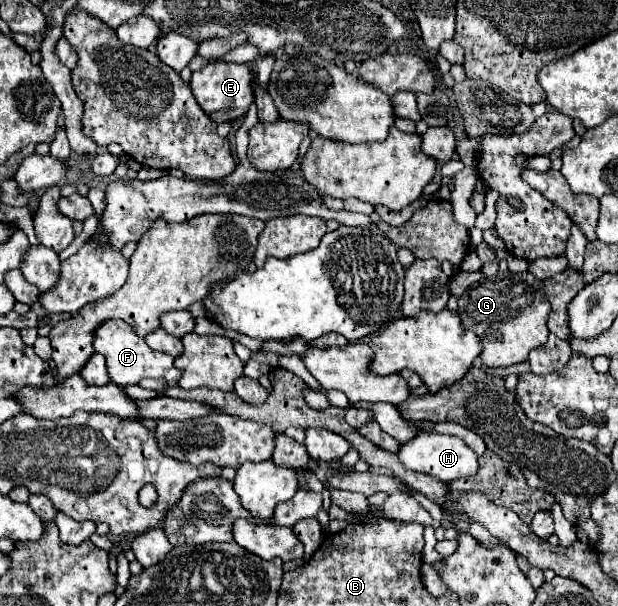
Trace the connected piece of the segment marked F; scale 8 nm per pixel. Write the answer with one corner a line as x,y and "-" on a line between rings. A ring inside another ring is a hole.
109,319
109,321
103,321
97,329
95,329
95,335
93,335
93,349
95,353
101,353
107,361
107,373
109,373
109,379
121,387
127,387
127,385
137,385
141,379
145,377
151,377
151,379
159,379
159,377
165,377
167,383
177,383
179,377
181,377
181,371
173,365
173,357
167,355
167,353
159,353
159,351
153,351
143,337
139,337
125,321
121,319

